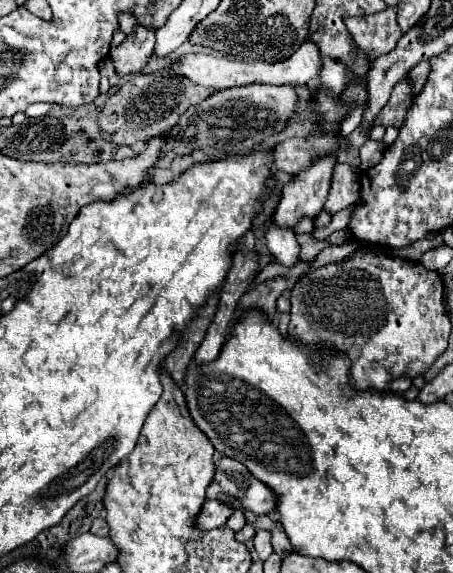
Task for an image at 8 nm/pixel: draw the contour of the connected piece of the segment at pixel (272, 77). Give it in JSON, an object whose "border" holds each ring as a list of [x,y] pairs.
{"border":[[[307,40],[305,44],[301,44],[301,48],[285,62],[277,62],[277,64],[265,64],[265,62],[239,62],[239,60],[231,60],[225,56],[213,56],[213,54],[187,54],[183,58],[177,60],[179,68],[175,70],[175,74],[187,76],[189,80],[211,88],[211,90],[225,90],[225,88],[233,88],[233,86],[245,86],[245,84],[307,84],[313,86],[319,82],[319,74],[323,68],[323,56],[321,50],[317,48],[315,42]]]}

